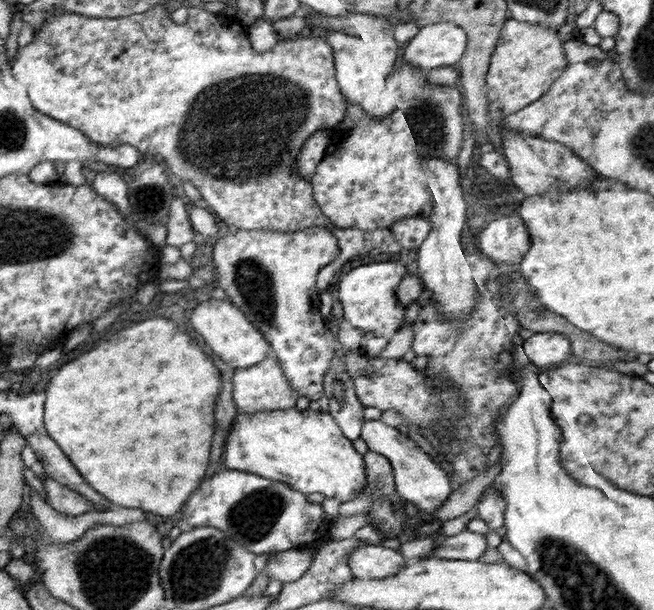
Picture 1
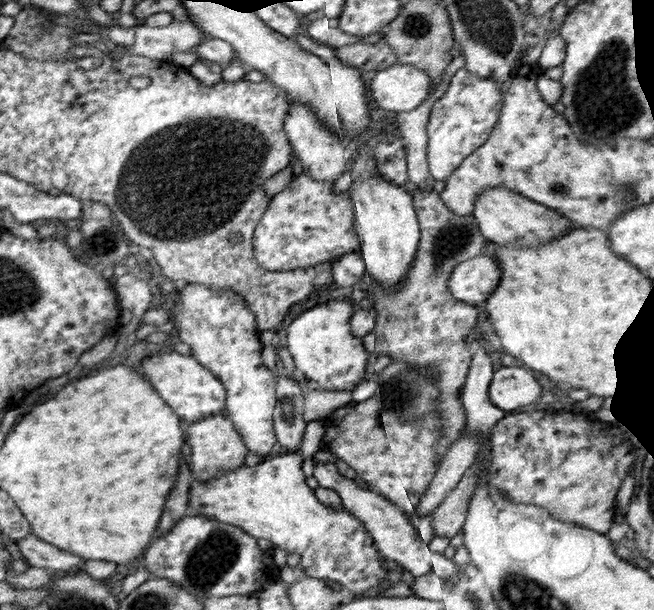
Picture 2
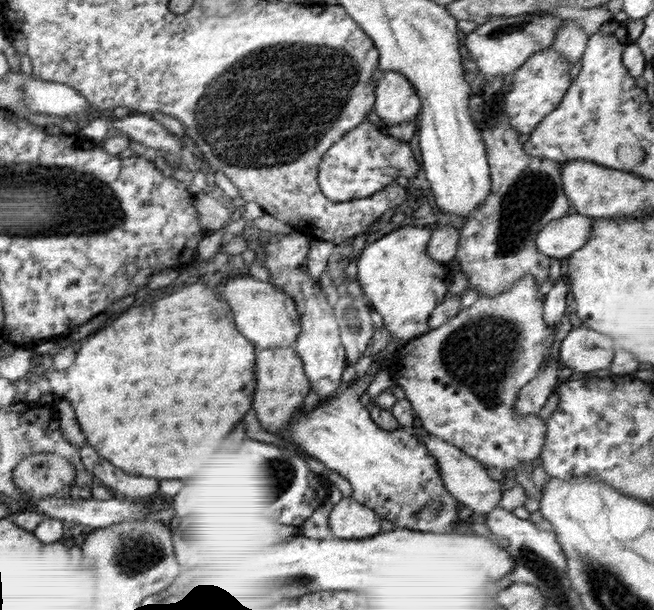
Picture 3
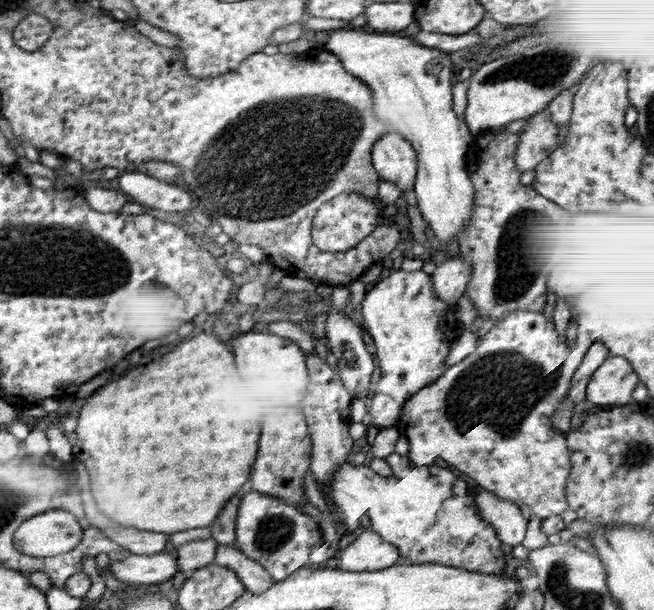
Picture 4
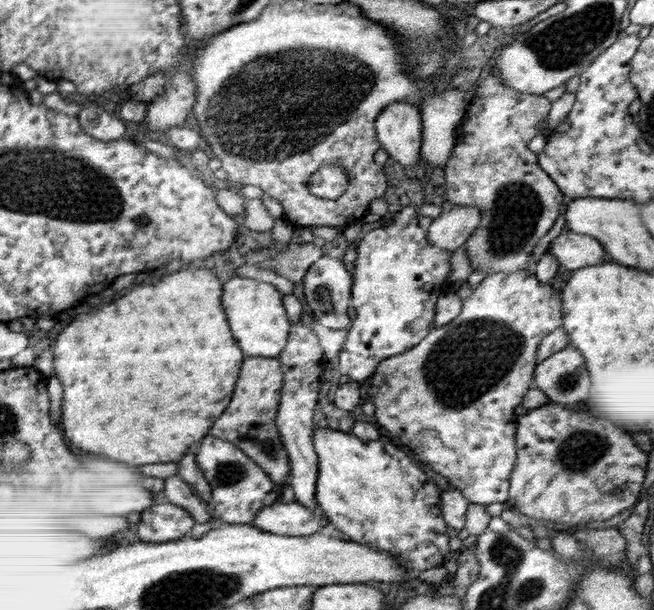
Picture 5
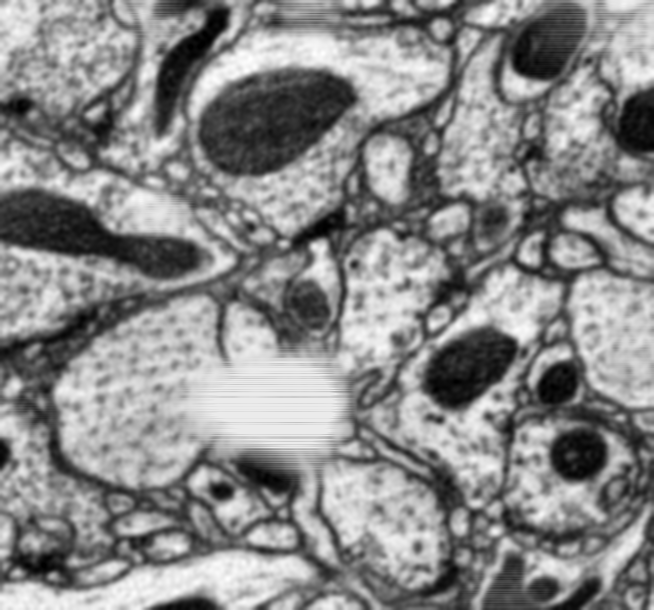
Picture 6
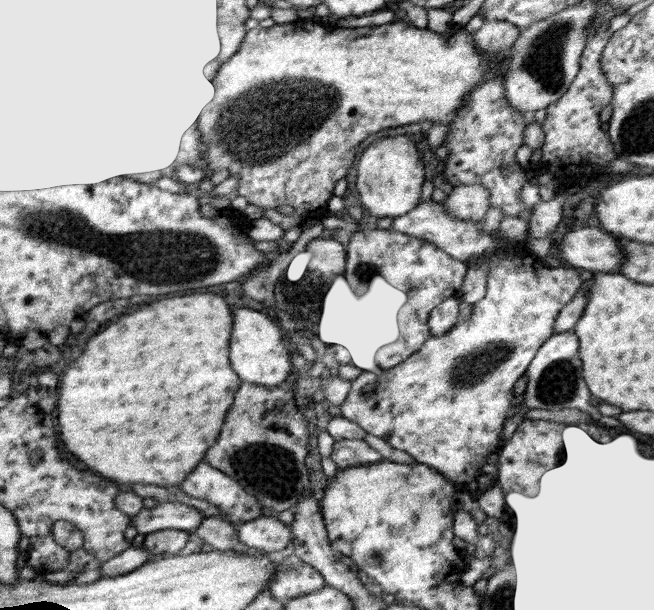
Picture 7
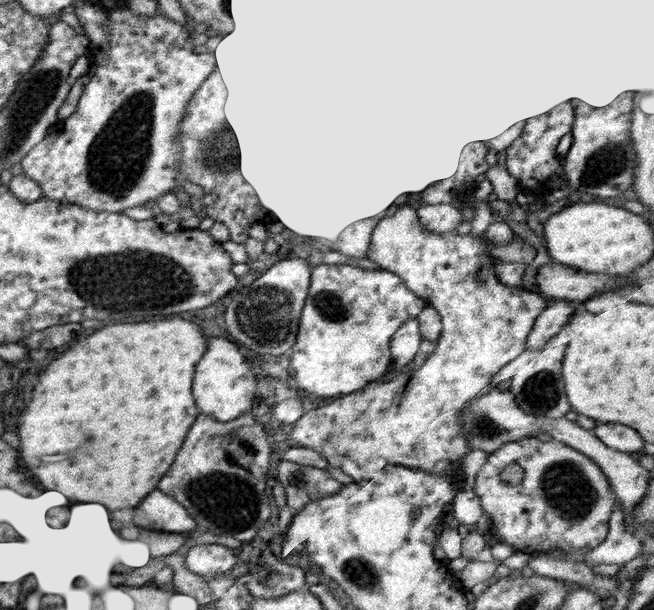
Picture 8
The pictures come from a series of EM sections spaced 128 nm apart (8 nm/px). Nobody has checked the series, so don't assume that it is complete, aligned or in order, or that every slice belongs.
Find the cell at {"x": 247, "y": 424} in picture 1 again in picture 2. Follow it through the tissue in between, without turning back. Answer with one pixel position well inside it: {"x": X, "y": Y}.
{"x": 271, "y": 501}

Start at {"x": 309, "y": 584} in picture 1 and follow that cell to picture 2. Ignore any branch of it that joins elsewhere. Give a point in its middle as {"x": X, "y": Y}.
{"x": 273, "y": 599}

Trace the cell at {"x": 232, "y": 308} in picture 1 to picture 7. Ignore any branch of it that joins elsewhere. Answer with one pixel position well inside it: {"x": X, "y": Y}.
{"x": 257, "y": 352}

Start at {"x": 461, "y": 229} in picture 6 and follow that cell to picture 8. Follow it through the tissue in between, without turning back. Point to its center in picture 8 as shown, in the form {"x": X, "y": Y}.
{"x": 438, "y": 218}

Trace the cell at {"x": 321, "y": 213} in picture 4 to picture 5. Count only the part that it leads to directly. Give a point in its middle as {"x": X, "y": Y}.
{"x": 330, "y": 182}

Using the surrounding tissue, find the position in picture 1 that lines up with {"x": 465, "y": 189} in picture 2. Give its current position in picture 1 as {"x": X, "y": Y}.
{"x": 511, "y": 146}

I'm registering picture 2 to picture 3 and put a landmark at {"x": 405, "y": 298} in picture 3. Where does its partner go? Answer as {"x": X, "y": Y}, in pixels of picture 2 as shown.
{"x": 338, "y": 366}

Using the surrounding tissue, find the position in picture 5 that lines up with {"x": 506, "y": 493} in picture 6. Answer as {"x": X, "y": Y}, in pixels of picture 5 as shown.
{"x": 509, "y": 488}

